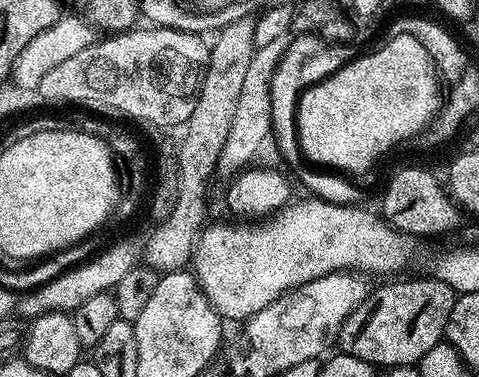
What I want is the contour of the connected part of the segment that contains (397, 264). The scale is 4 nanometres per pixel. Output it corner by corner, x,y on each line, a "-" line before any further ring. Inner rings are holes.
307,199
285,204
271,218
261,219
261,224
216,224
201,232
194,253
194,275
204,297
225,321
247,322
283,292
331,272
373,272
388,278
415,262
417,237
392,227
383,215
375,216
361,206

